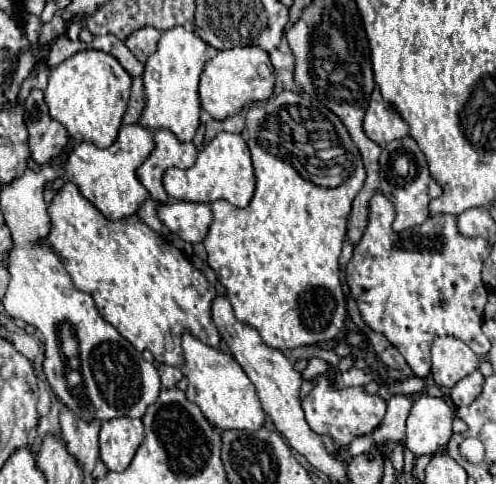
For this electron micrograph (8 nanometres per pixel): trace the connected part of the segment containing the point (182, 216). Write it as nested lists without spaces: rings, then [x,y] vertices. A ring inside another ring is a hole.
[[[175,200],[171,204],[161,206],[159,220],[179,238],[185,242],[197,244],[203,242],[207,236],[209,224],[213,220],[209,204],[195,204],[195,202],[181,202]]]

